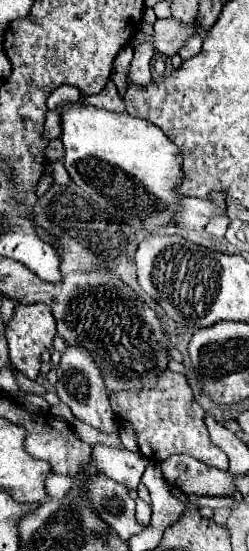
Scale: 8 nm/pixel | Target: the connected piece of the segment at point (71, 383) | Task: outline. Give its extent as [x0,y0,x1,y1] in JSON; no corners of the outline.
[56,346,118,432]

